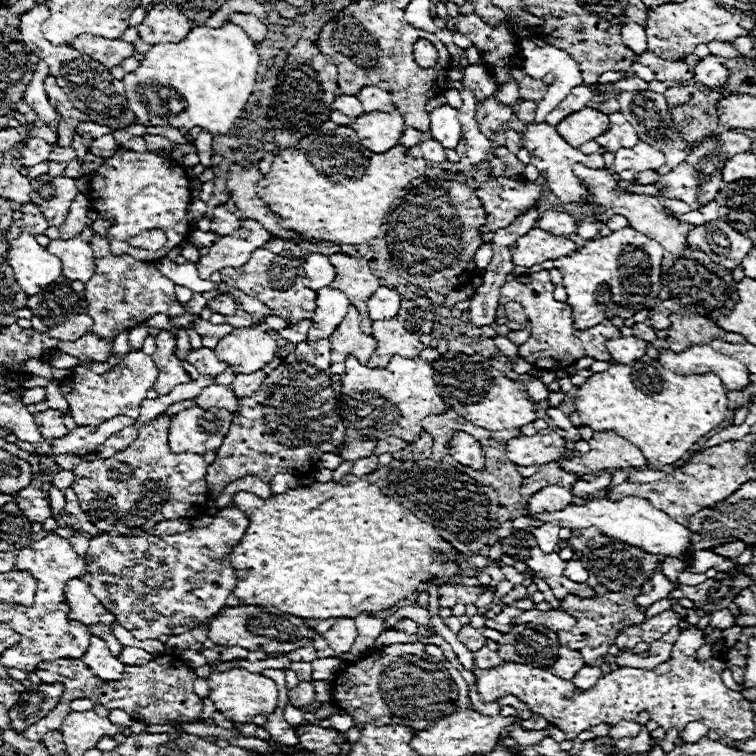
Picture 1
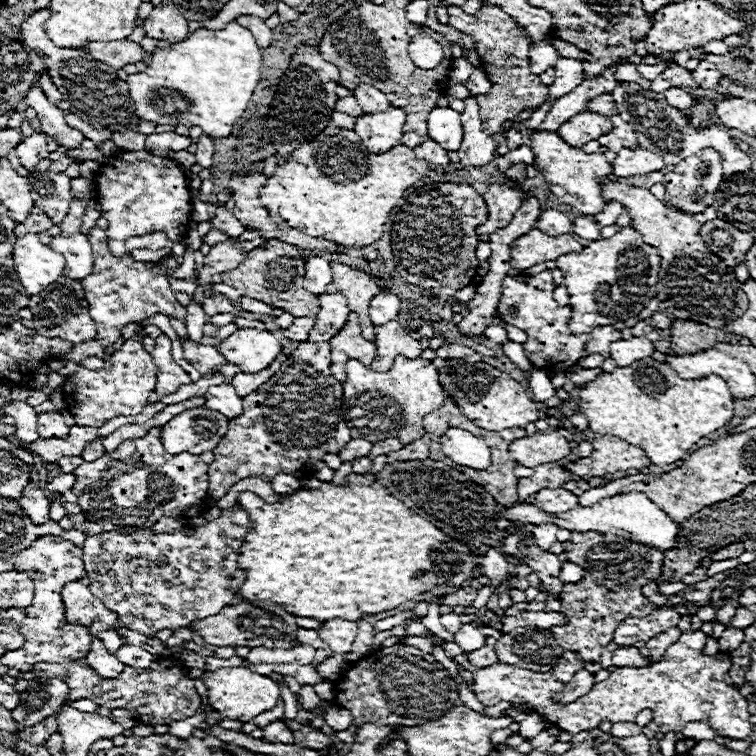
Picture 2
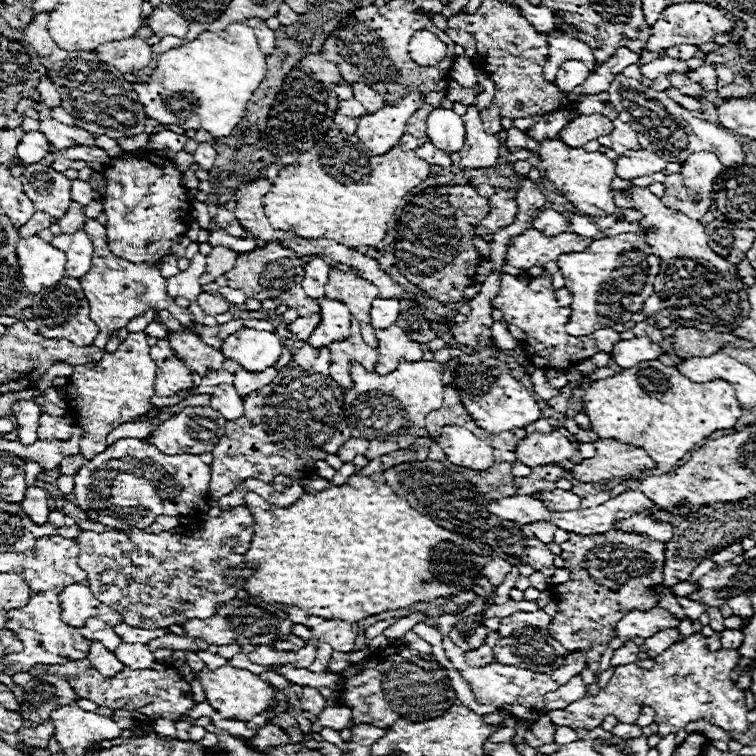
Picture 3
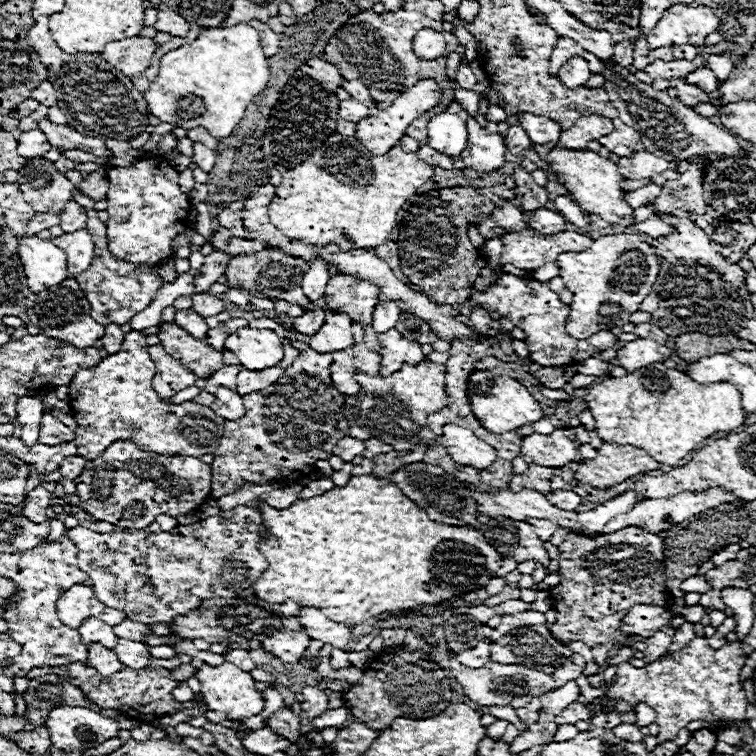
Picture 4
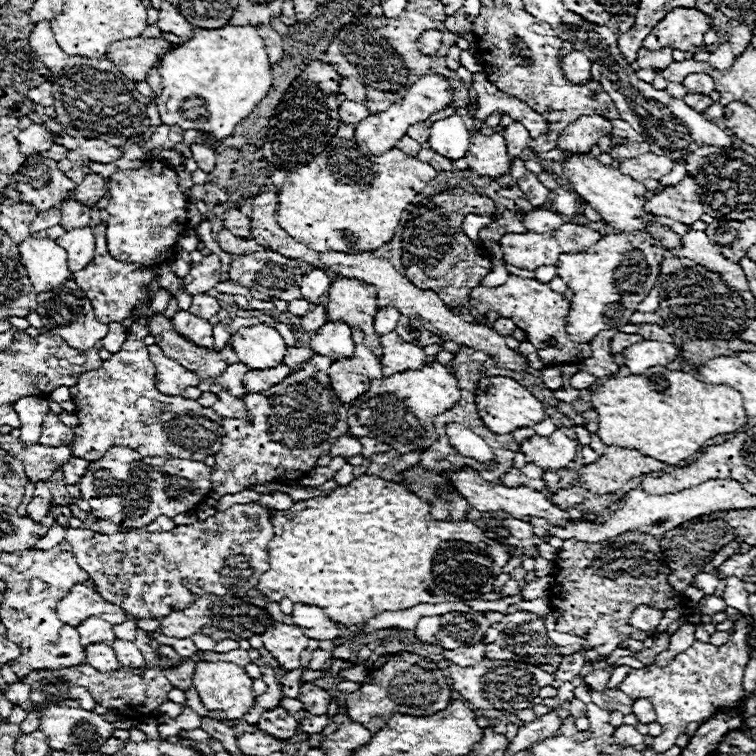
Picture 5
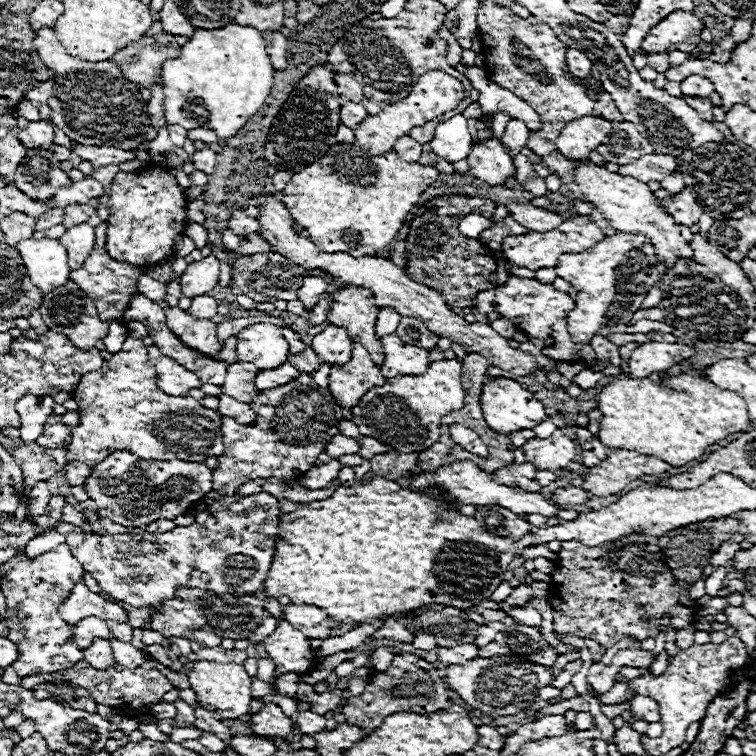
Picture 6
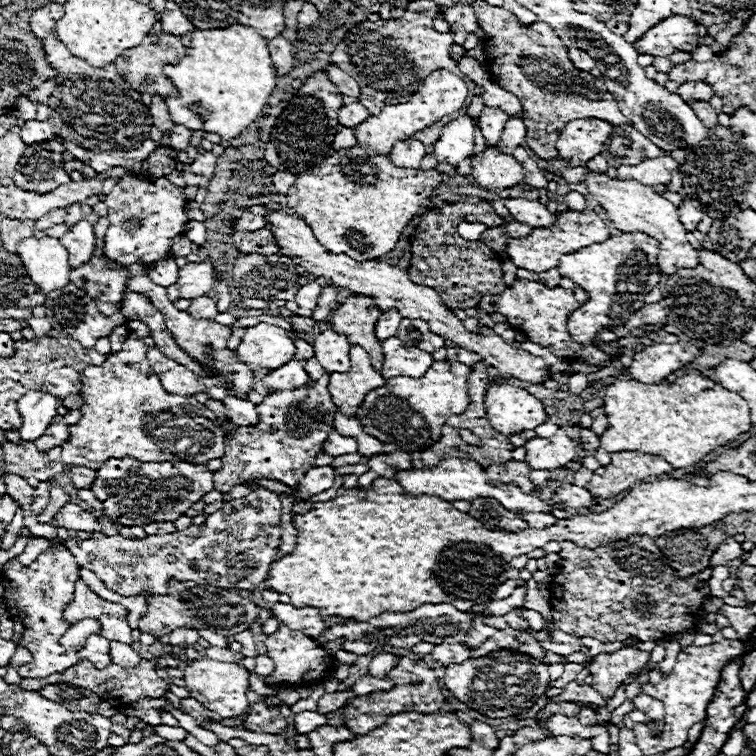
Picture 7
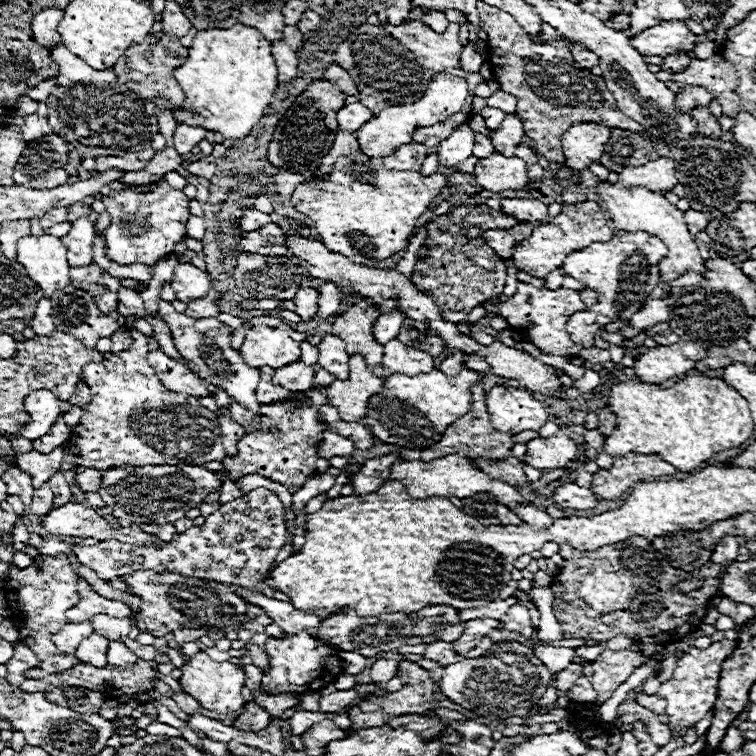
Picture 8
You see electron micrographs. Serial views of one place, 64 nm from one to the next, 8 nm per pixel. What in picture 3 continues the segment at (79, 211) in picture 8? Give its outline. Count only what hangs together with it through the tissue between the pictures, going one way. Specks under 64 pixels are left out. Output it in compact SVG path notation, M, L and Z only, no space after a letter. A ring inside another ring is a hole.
M72 200L70 210L58 220L58 226L62 228L62 232L74 232L74 230L80 230L84 226L84 220L86 220L84 206Z

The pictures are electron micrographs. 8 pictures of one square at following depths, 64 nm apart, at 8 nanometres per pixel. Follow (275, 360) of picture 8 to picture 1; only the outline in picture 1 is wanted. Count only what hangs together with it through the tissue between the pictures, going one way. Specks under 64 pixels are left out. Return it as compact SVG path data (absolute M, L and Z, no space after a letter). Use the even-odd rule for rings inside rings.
M234 328L216 344L216 356L228 366L244 366L244 372L258 372L278 350L276 340L258 328Z

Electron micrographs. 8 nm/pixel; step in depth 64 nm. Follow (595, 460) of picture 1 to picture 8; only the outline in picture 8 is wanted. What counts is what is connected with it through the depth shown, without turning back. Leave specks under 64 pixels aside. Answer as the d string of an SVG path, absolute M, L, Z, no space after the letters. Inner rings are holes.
M626 454L614 458L610 470L598 470L592 478L592 492L602 500L620 500L636 482L656 476L674 476L678 470L656 454Z

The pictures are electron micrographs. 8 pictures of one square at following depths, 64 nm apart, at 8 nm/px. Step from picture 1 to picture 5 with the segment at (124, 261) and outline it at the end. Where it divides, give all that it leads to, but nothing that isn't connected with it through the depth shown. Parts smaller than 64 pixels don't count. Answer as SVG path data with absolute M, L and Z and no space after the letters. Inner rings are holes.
M98 224L92 230L94 230L94 240L96 240L96 256L90 260L88 268L72 272L71 278L84 290L86 298L92 302L96 320L100 320L104 324L122 322L124 318L130 316L130 312L134 308L138 308L142 302L148 300L146 284L156 280L156 276L154 276L154 272L150 268L144 268L142 264L118 262L108 254L108 248L106 248L106 224ZM178 312L178 332L192 340L192 344L200 344L202 348L214 348L214 336L212 336L212 324L204 318L198 318L190 312Z

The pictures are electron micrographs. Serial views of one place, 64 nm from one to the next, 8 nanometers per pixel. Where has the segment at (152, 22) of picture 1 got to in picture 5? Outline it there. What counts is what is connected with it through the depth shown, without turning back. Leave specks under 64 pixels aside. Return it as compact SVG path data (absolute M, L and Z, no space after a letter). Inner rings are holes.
M162 2L162 8L160 8L160 20L158 20L158 26L162 32L170 32L170 34L176 34L184 40L192 38L192 32L194 32L194 26L188 24L184 20L184 16L178 12L178 8L170 2Z

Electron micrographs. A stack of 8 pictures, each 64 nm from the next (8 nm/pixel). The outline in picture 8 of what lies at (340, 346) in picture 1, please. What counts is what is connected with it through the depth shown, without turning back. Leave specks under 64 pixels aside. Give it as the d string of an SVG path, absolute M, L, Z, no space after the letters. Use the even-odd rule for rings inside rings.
M360 354L350 356L348 380L334 380L328 386L328 400L336 406L338 416L346 422L358 422L366 416L368 400L380 392L382 380L368 372L366 362Z

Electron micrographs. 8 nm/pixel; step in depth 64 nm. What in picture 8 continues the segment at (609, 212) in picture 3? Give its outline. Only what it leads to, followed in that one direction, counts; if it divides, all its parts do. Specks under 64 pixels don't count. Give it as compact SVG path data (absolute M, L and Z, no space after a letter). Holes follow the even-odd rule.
M600 182L598 192L600 192L602 200L606 202L610 218L614 220L618 230L648 232L650 236L658 236L666 244L668 256L660 262L660 280L662 282L668 284L684 272L698 272L698 274L706 272L704 260L700 256L696 242L692 240L692 234L686 228L682 212L674 204L670 204L664 196L648 192L646 188L624 188L622 184L608 184L608 182Z

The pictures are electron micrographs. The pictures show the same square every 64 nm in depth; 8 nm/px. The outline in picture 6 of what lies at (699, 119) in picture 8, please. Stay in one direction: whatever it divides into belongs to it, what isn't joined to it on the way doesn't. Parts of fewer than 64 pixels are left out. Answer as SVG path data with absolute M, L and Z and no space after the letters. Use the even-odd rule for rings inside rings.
M686 98L686 102L696 108L696 112L700 112L700 116L704 116L704 120L714 122L714 114L712 114L712 102L708 98Z

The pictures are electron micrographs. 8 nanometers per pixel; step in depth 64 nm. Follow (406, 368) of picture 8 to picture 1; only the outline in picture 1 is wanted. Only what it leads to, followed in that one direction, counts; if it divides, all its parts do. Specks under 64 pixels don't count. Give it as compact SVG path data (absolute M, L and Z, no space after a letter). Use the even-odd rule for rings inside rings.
M396 318L378 320L372 324L374 338L378 342L372 358L368 360L370 368L386 368L394 354L398 356L418 356L424 346L416 334L410 334Z

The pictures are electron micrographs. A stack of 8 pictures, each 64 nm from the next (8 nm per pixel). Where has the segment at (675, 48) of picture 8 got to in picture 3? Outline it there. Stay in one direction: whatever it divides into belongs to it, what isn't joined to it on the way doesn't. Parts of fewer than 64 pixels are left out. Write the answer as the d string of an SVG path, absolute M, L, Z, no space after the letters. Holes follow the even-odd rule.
M682 2L682 4L672 4L660 12L658 22L652 26L650 38L646 42L648 52L658 52L666 50L670 46L682 46L682 44L692 44L692 46L702 46L710 42L716 34L726 34L732 30L734 22L724 16L722 10L704 4L704 2Z

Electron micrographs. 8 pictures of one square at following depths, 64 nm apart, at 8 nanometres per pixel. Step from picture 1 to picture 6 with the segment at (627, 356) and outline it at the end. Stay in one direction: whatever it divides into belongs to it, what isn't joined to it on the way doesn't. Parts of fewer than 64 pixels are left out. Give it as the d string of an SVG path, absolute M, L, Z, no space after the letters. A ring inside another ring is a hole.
M668 342L640 344L628 360L630 376L648 378L652 372L666 372L674 364L680 364L694 354L696 354L694 348L688 344L668 344Z

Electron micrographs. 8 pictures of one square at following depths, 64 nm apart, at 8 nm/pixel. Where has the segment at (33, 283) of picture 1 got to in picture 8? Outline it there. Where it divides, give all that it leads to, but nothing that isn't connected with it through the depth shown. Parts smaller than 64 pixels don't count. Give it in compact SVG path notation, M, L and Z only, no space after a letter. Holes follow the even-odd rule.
M24 236L18 240L18 262L46 296L70 284L70 264L66 246L58 236Z

